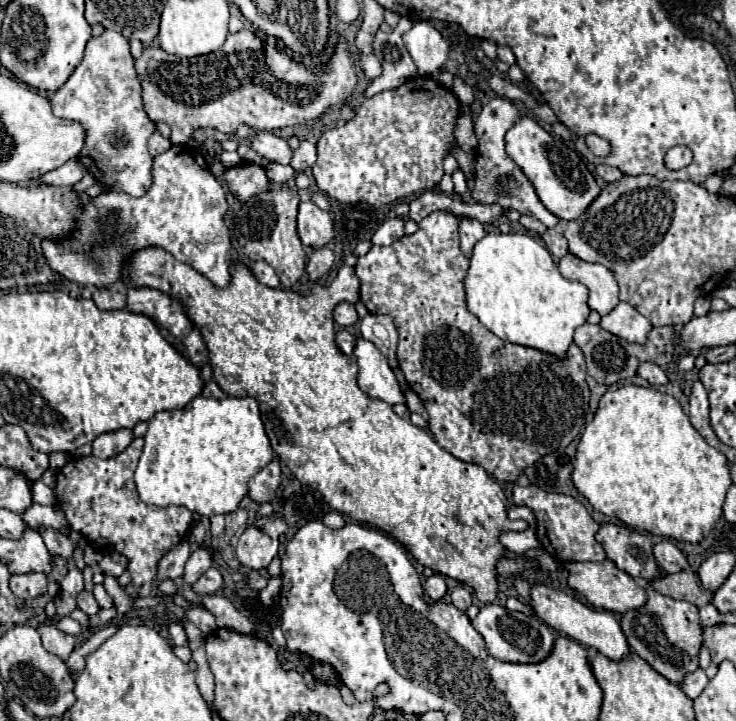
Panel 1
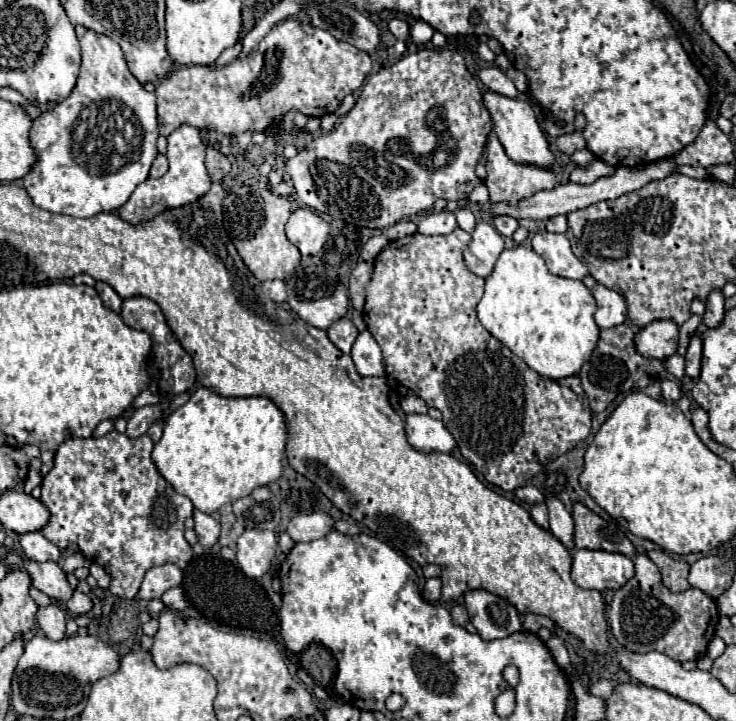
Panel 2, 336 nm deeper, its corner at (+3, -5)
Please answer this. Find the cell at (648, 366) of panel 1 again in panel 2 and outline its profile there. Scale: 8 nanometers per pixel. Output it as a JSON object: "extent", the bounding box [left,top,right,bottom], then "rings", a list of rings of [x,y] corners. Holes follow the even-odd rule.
{"extent":[661,379,681,401],"rings":[[[669,379],[661,383],[661,391],[663,391],[663,397],[665,397],[667,401],[677,401],[677,399],[681,397],[679,385],[677,385],[675,381],[669,381]]]}

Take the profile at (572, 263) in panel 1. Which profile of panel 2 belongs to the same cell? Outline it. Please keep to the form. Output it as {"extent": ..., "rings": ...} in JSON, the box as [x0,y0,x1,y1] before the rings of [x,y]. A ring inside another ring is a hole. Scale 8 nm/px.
{"extent":[531,233,589,279],"rings":[[[535,233],[531,239],[531,247],[537,255],[547,261],[547,267],[553,275],[567,277],[567,279],[583,279],[589,275],[589,269],[573,255],[571,243],[565,235],[559,233]]]}

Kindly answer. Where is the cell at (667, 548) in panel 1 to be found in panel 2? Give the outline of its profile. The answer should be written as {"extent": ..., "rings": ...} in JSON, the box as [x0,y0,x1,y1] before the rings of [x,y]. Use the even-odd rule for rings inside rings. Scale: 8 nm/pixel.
{"extent":[607,553,719,663],"rings":[[[645,553],[637,555],[635,575],[615,591],[607,615],[611,633],[619,645],[625,645],[633,653],[661,651],[679,663],[697,661],[705,655],[719,621],[719,609],[713,597],[695,587],[683,593],[671,593],[661,583],[657,565]]]}

